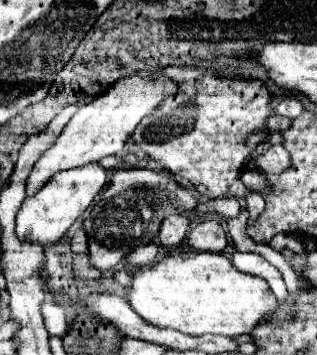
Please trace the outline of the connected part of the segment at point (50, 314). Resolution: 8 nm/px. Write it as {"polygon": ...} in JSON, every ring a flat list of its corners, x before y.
{"polygon":[[44,300,42,316,44,316,46,328,48,328,48,332,50,332,50,334,62,336,62,334,66,332,66,328,60,328,60,306,58,306,58,304,54,304,52,300]]}

